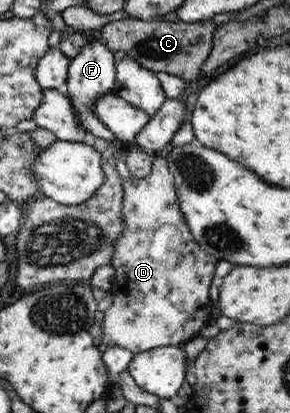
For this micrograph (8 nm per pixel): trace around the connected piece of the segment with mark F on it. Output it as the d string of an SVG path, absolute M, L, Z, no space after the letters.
M87 37L86 42L80 48L78 54L69 59L69 66L67 67L66 80L66 95L70 99L70 105L82 125L82 129L86 131L87 137L101 138L110 143L114 140L114 134L108 130L94 114L92 114L92 103L94 99L110 92L114 87L115 82L115 65L113 61L113 52L111 52L102 42Z

